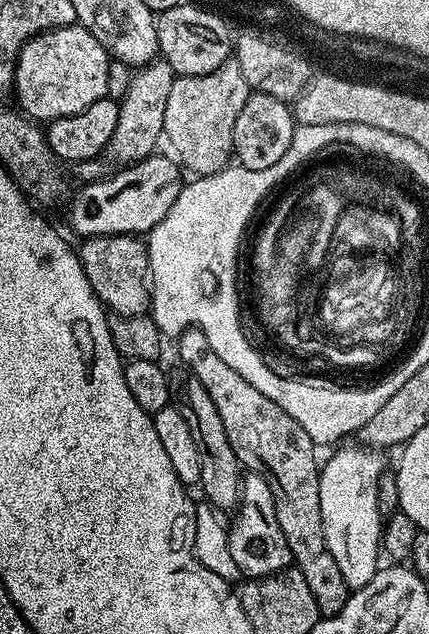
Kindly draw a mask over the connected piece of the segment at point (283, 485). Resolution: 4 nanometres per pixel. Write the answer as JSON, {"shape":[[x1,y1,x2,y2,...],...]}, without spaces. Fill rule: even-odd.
{"shape":[[188,328,186,332,176,337,177,352,181,360,186,364,188,375,193,376,211,394,211,402,215,402,215,410,219,410,219,418,223,418,223,430,227,430,227,442,231,442,231,450,235,450,237,460,242,469,248,470,254,476,261,476,271,486,271,494,275,502,275,514,279,522,279,530,287,538,287,546,291,546,293,564,307,578,307,586,311,586,311,594,315,594,315,602,322,617,334,616,349,601,351,590,347,582,343,582,343,574,339,571,339,562,331,558,331,550,327,550,327,538,323,538,323,514,319,514,319,459,318,449,313,439,283,410,283,406,275,406,267,394,259,394,247,378,235,374,231,366,219,354,215,354,213,344,207,342,207,334,203,334,198,328]]}

